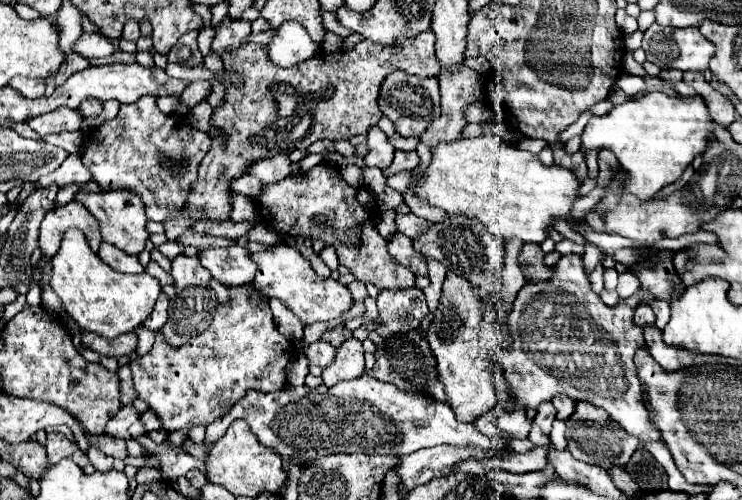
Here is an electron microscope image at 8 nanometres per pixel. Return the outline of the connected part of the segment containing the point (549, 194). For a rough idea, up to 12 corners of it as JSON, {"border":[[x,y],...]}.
{"border":[[493,133],[439,143],[415,191],[541,245],[553,219],[607,251],[657,251],[571,215],[573,171]]}

